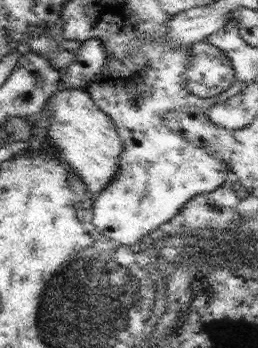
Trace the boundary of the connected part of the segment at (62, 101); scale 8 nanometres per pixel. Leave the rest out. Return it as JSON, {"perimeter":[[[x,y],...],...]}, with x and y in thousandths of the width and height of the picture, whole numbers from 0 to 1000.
{"perimeter":[[[256,253],[190,284],[174,313],[190,325],[186,414],[225,437],[233,468],[283,486],[360,560],[422,532],[477,443],[477,411],[434,339],[411,330],[345,276],[326,253]]]}

